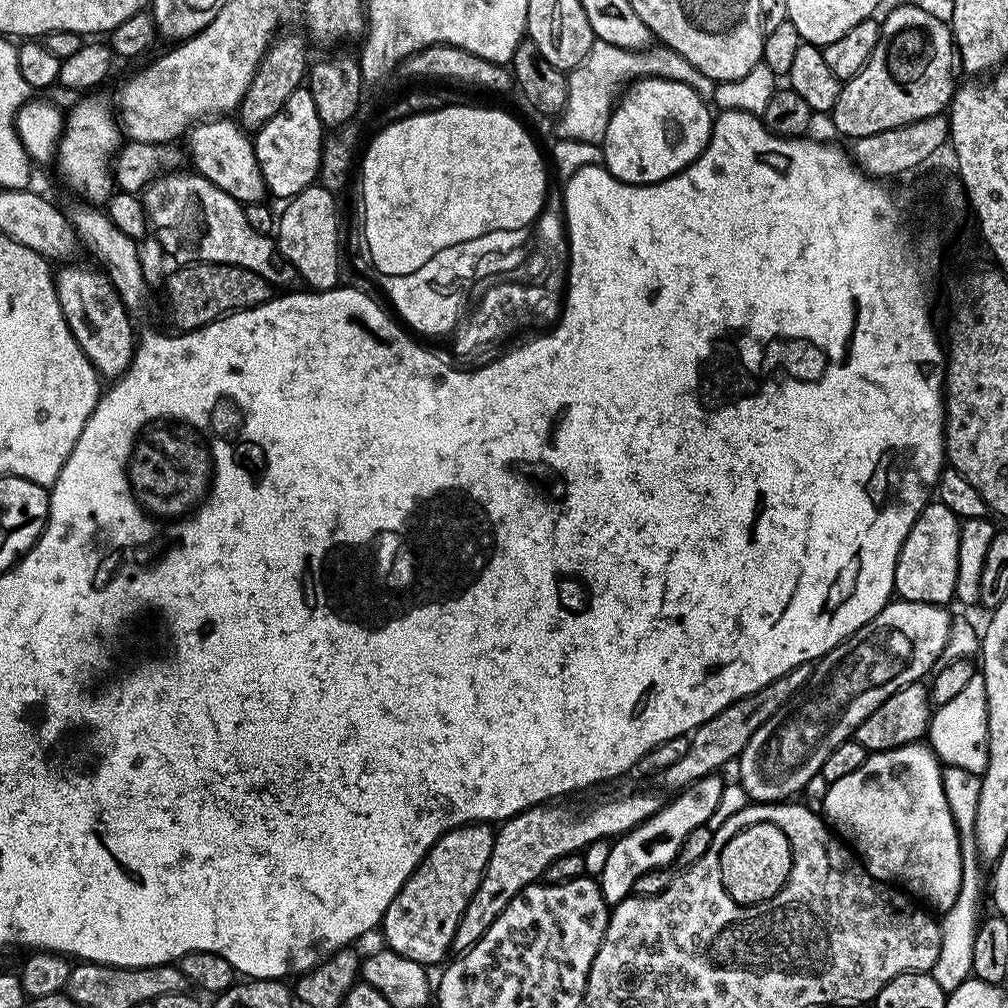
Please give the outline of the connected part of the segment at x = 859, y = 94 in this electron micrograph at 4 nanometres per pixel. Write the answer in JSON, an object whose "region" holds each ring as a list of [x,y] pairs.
{"region":[[[900,4],[888,17],[880,20],[880,37],[870,62],[864,69],[841,87],[838,102],[833,106],[830,119],[844,136],[855,138],[866,134],[878,134],[881,130],[894,130],[894,126],[906,126],[922,118],[941,115],[952,102],[952,93],[958,87],[958,79],[952,73],[958,64],[956,45],[952,43],[952,30],[932,12],[916,4]]]}

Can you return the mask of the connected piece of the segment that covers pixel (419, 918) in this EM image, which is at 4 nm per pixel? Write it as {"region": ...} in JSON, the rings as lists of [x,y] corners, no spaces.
{"region":[[[488,822],[461,824],[459,828],[451,828],[449,832],[443,832],[428,854],[420,859],[420,865],[412,871],[410,878],[402,886],[402,890],[398,890],[394,902],[390,902],[382,921],[385,940],[383,943],[404,958],[413,959],[414,962],[425,966],[432,966],[444,955],[449,955],[454,930],[458,930],[458,922],[474,890],[478,890],[478,882],[482,882],[482,874],[490,862],[495,841],[496,832],[493,825]]]}

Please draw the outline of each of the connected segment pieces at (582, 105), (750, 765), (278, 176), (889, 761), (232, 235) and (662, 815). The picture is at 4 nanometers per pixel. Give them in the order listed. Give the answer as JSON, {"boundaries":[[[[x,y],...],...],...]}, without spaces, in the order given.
{"boundaries":[[[[595,39],[585,60],[567,73],[567,102],[558,120],[560,122],[557,135],[565,140],[601,145],[609,128],[609,120],[619,92],[630,83],[649,78],[682,82],[690,86],[690,90],[694,90],[694,94],[701,96],[707,104],[713,101],[717,85],[717,81],[706,78],[702,70],[690,65],[690,62],[672,48],[660,46],[642,51],[630,51]]],[[[896,598],[878,615],[870,618],[866,626],[815,661],[810,678],[804,683],[804,690],[790,698],[790,702],[786,702],[786,706],[782,706],[774,718],[754,730],[754,738],[746,742],[738,757],[738,783],[746,790],[749,801],[762,804],[784,802],[795,797],[792,796],[795,792],[803,793],[810,778],[820,774],[822,762],[826,762],[826,758],[830,758],[830,754],[834,754],[842,742],[853,739],[856,727],[866,722],[866,718],[870,718],[870,714],[874,714],[874,710],[878,710],[878,706],[882,706],[890,694],[907,684],[917,683],[923,677],[920,676],[923,672],[933,671],[936,659],[947,644],[952,619],[947,607]]],[[[302,86],[286,98],[286,106],[266,122],[260,131],[255,133],[256,161],[264,179],[265,189],[287,202],[306,190],[320,175],[320,148],[324,144],[326,129],[320,123],[314,98],[308,86]]],[[[924,742],[871,753],[854,774],[846,774],[846,778],[830,784],[822,801],[822,815],[828,827],[856,853],[874,879],[903,890],[921,905],[943,914],[953,906],[962,885],[962,854],[959,830],[943,793],[941,769],[936,753]]],[[[177,170],[169,172],[167,175],[157,176],[144,189],[142,203],[154,236],[156,232],[157,242],[174,259],[180,260],[176,262],[179,262],[181,265],[198,264],[200,261],[205,260],[215,264],[242,266],[246,270],[254,270],[254,274],[262,274],[262,278],[266,278],[266,282],[270,282],[280,290],[291,289],[295,285],[292,283],[297,283],[298,277],[294,266],[285,260],[275,239],[266,234],[258,234],[258,230],[254,230],[250,226],[250,222],[246,222],[244,205],[237,202],[234,198],[230,198],[230,194],[218,190],[218,186],[214,186],[204,176],[193,174],[188,170]]],[[[720,774],[704,776],[700,780],[695,780],[688,788],[679,789],[669,804],[667,801],[653,816],[646,818],[634,830],[611,841],[612,849],[606,866],[598,877],[604,901],[609,906],[633,895],[634,882],[638,882],[642,874],[655,868],[669,867],[675,861],[678,850],[682,850],[682,842],[686,842],[686,834],[690,834],[690,830],[698,826],[707,824],[710,814],[714,814],[726,783],[725,777],[722,777]]]]}

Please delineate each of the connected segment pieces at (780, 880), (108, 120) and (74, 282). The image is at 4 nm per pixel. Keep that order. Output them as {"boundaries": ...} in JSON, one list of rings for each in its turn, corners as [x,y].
{"boundaries":[[[[760,821],[730,839],[721,857],[722,886],[733,900],[743,904],[768,901],[785,885],[792,865],[792,851],[786,834],[773,823]]],[[[80,98],[67,109],[64,133],[54,159],[68,184],[77,192],[81,201],[95,206],[107,205],[114,192],[112,161],[122,147],[122,125],[119,119],[100,100]]],[[[76,263],[61,267],[64,269],[61,272],[59,269],[54,276],[62,314],[70,326],[70,334],[74,334],[78,346],[84,351],[86,358],[90,358],[90,362],[101,377],[119,378],[132,365],[132,355],[135,354],[137,346],[137,333],[126,309],[123,308],[123,302],[115,286],[107,275],[99,267],[83,268]]]]}

